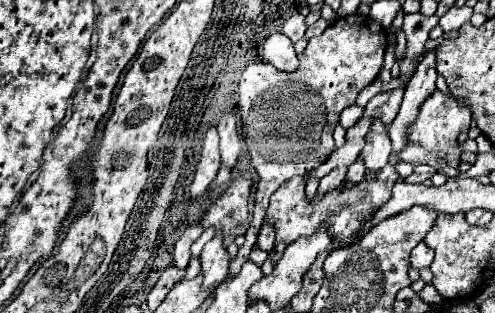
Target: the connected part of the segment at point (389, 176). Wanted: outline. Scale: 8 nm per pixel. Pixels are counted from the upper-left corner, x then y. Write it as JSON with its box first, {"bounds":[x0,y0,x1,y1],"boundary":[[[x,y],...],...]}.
{"bounds":[265,154,399,262],"boundary":[[[393,154],[387,168],[383,168],[383,172],[379,172],[379,176],[375,176],[375,180],[371,180],[371,176],[365,176],[365,180],[353,188],[337,188],[329,194],[317,194],[315,200],[311,200],[311,202],[305,198],[305,192],[303,192],[305,190],[303,176],[297,176],[295,180],[289,180],[287,184],[283,184],[283,188],[279,188],[271,196],[271,204],[269,204],[269,210],[265,216],[265,220],[271,222],[277,230],[273,262],[279,260],[283,248],[291,240],[297,240],[299,236],[309,236],[311,232],[315,232],[315,228],[321,224],[321,220],[331,220],[331,234],[337,240],[343,240],[341,246],[351,244],[351,236],[359,230],[359,224],[363,224],[363,218],[371,216],[371,212],[375,208],[379,208],[379,204],[383,204],[383,200],[387,200],[387,196],[391,196],[391,188],[393,188],[395,180],[399,178],[393,168],[397,162],[399,160]]]}

